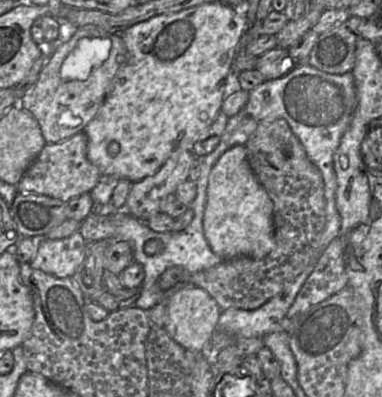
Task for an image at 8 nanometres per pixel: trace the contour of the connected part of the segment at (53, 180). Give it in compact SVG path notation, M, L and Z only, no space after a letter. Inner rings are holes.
M83 131L58 143L46 143L16 185L18 192L46 195L64 202L89 193L98 184L102 174L87 158L87 147L88 138Z

